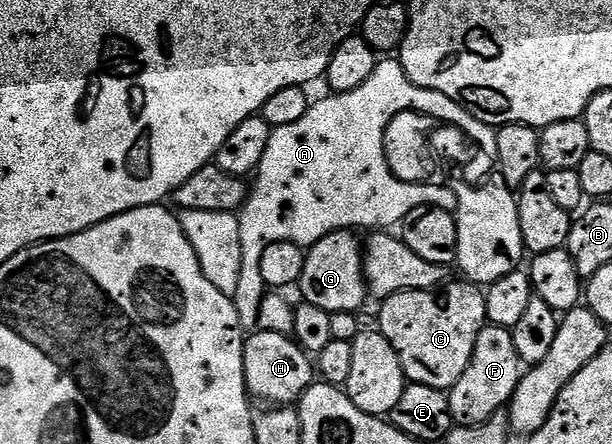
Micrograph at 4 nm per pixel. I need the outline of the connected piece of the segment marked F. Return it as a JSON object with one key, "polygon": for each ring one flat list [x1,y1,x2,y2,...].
{"polygon":[[495,326,484,327,478,334,478,342,462,378,458,378,456,385,448,392,448,405,453,421,466,428,487,425,487,420,511,400,521,375,522,365,514,350,511,331]]}

